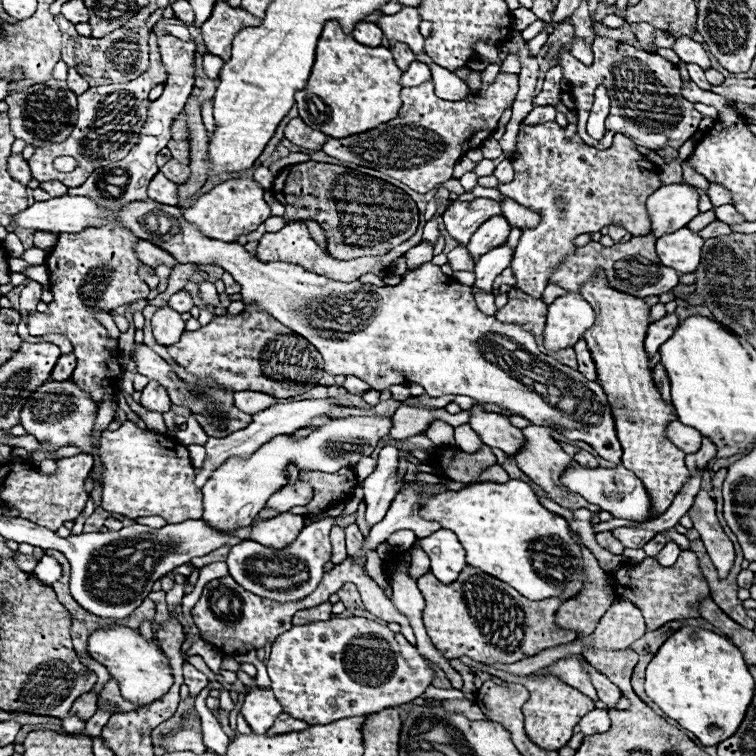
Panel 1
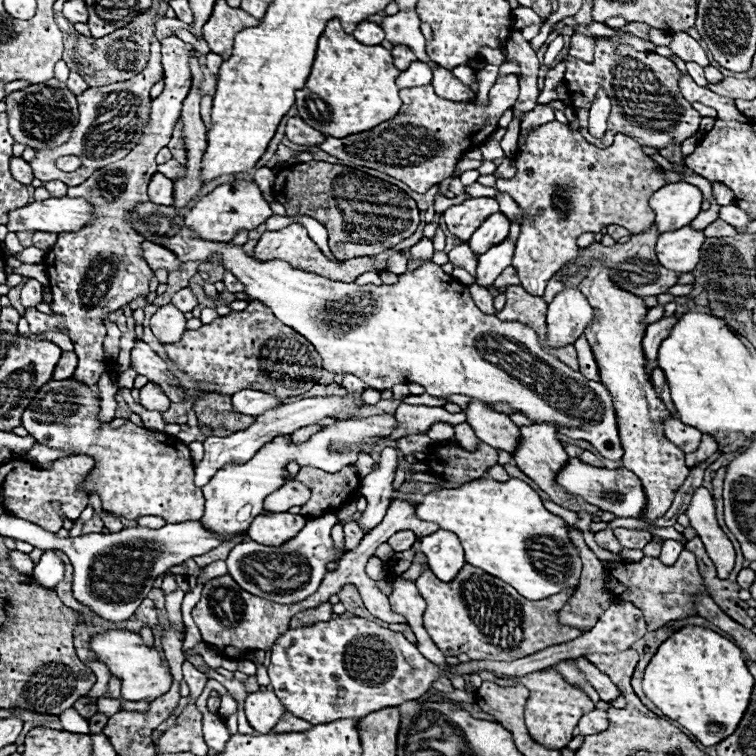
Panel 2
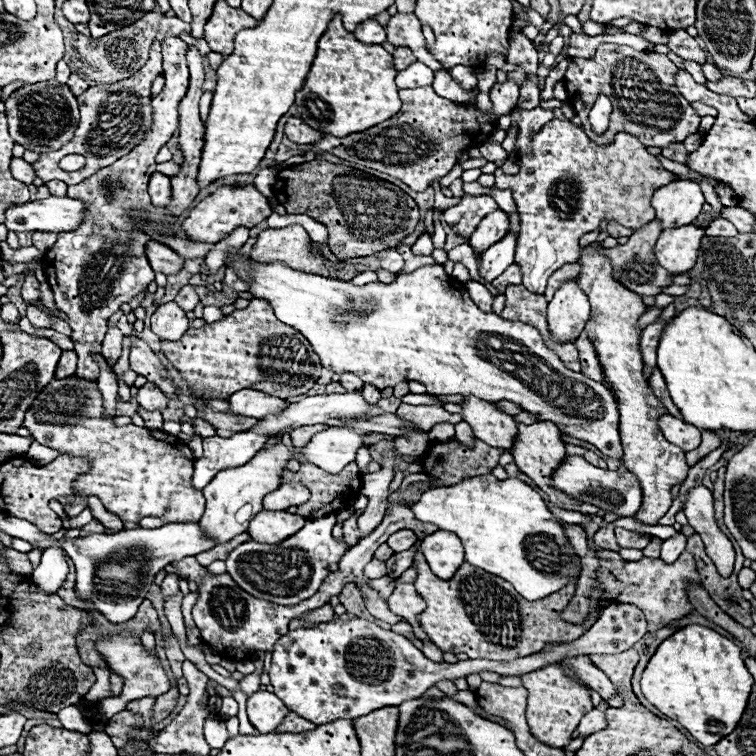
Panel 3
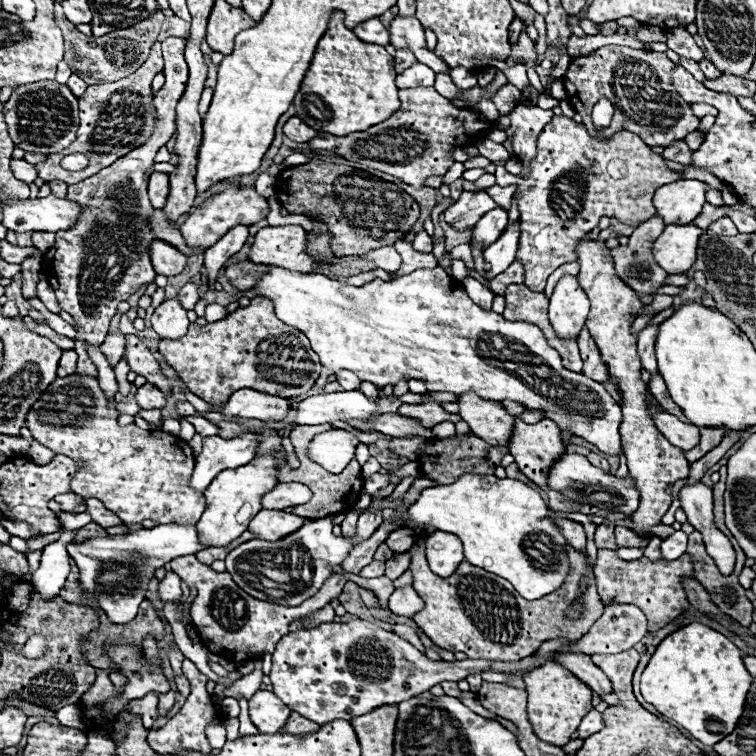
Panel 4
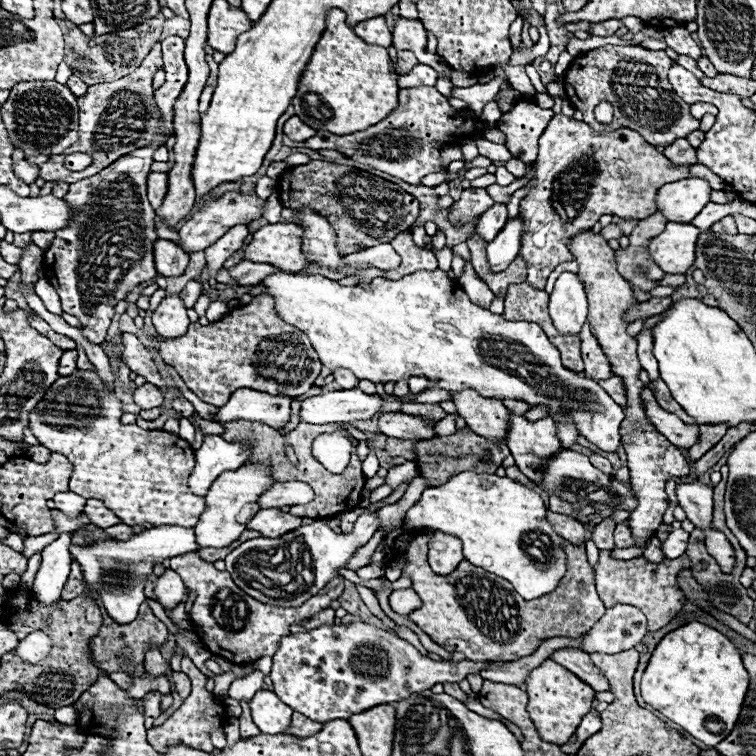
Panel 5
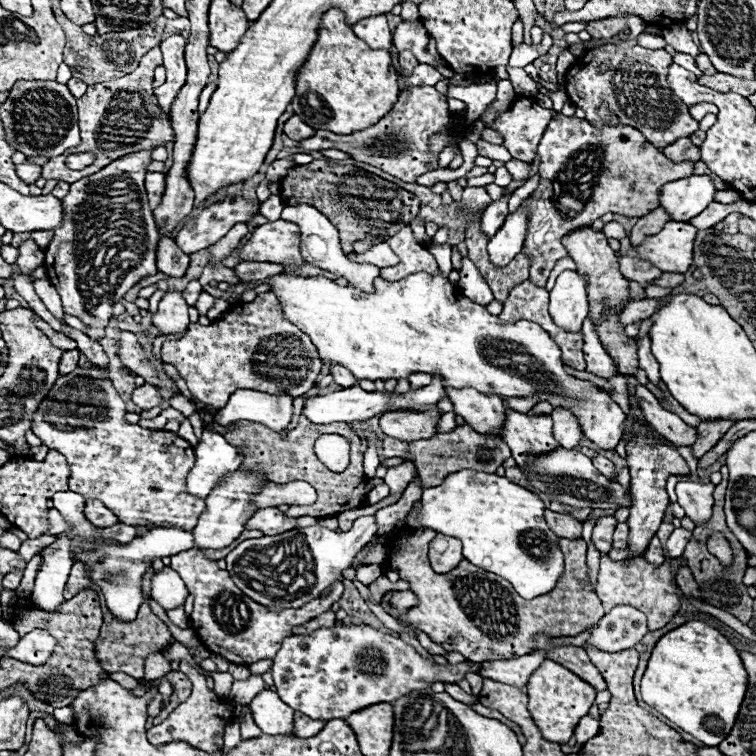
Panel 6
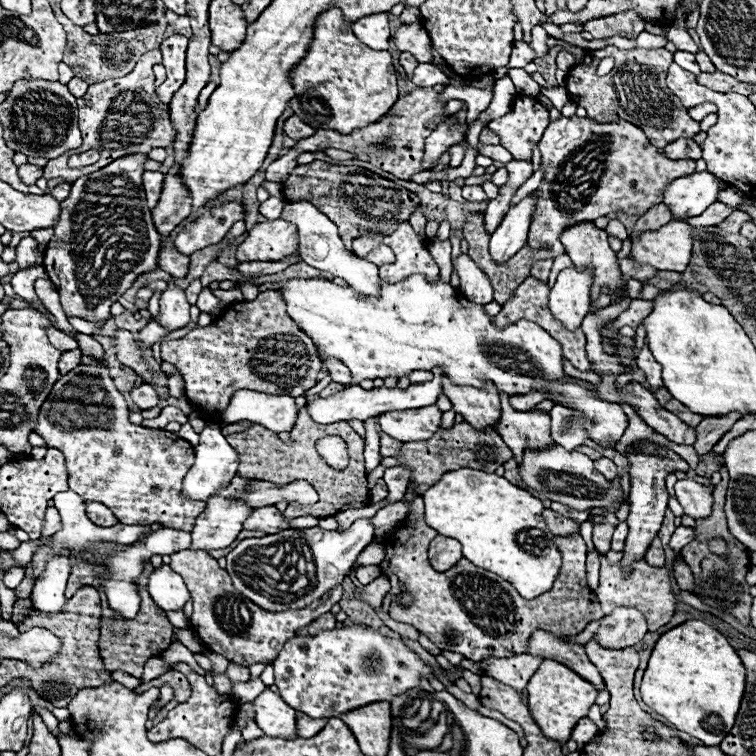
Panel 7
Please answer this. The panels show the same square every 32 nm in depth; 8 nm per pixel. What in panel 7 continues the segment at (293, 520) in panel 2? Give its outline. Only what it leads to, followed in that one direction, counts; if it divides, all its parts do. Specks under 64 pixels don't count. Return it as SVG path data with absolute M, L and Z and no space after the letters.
M264 506L264 508L254 508L252 514L244 520L246 530L262 530L266 534L282 532L288 528L288 520L282 518L280 510L276 506Z

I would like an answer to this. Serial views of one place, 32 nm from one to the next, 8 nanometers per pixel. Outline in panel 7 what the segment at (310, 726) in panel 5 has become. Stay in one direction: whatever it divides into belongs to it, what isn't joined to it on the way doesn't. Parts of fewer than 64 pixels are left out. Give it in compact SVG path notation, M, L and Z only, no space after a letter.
M298 712L296 714L298 736L300 738L312 738L312 736L316 736L322 730L322 726L326 726L326 722L328 722L326 718L310 718L304 712Z

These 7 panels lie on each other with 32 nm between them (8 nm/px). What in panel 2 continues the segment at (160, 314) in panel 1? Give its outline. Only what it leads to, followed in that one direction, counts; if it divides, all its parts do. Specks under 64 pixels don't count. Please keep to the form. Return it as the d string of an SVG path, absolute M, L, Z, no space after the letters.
M166 304L160 306L152 316L150 328L162 344L172 344L178 342L186 332L186 322L188 320L184 318L184 312L180 312L174 304Z

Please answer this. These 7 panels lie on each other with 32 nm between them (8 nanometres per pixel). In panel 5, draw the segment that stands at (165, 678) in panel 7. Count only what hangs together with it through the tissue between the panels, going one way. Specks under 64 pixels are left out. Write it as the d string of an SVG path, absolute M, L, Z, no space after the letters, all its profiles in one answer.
M172 672L170 680L174 682L176 692L180 694L180 698L188 698L188 694L190 694L190 680L182 672Z

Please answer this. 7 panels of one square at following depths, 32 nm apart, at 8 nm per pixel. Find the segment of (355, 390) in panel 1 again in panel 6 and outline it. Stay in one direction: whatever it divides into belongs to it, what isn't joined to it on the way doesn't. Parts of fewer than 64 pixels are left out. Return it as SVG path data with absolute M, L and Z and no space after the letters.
M334 364L334 366L330 366L330 374L332 374L334 382L340 384L340 386L344 386L344 388L354 386L354 376L352 376L352 372L348 368Z

